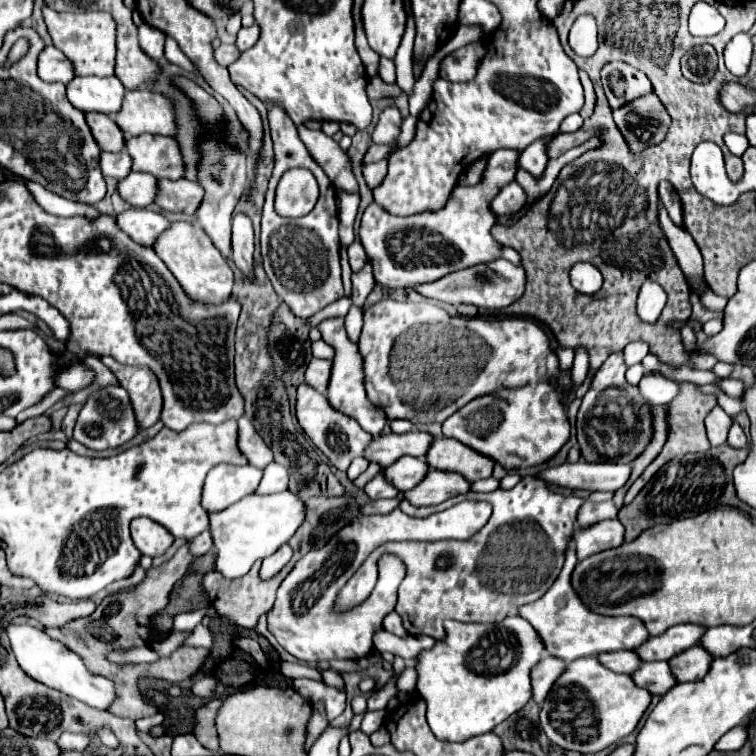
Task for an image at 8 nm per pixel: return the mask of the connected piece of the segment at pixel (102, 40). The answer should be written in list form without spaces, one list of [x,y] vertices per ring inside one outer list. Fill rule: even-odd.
[[[48,6],[42,8],[44,22],[52,36],[54,46],[72,62],[76,76],[112,76],[114,58],[116,58],[116,24],[108,12],[82,12],[82,14],[64,14],[54,12]]]

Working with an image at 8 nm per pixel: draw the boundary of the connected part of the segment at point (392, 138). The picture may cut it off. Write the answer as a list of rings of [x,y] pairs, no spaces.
[[[388,106],[380,112],[380,120],[372,132],[372,140],[376,144],[388,144],[392,146],[392,150],[388,152],[386,158],[390,158],[390,154],[394,152],[396,148],[396,142],[398,142],[398,136],[402,132],[402,114],[396,106]]]

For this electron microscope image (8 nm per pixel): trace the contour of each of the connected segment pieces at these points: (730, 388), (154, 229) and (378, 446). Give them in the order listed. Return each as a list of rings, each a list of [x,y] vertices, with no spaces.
[[[724,378],[724,379],[719,379],[714,380],[714,382],[711,383],[716,383],[718,384],[718,387],[720,390],[725,390],[727,394],[730,394],[732,397],[740,397],[742,398],[744,389],[743,389],[743,382],[740,380],[735,380],[731,378]]]
[[[130,208],[122,214],[116,216],[118,228],[124,230],[134,242],[152,248],[156,244],[156,236],[166,232],[170,228],[170,220],[152,210],[142,210],[142,208]]]
[[[412,430],[406,434],[382,434],[368,444],[368,448],[364,450],[364,458],[386,468],[406,454],[422,458],[428,450],[428,444],[432,444],[432,436],[420,430]]]

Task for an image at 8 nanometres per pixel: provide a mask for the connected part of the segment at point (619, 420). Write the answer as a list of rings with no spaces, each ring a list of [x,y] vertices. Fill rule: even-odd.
[[[614,352],[598,368],[590,384],[590,390],[582,400],[582,406],[578,410],[578,446],[586,462],[630,464],[652,442],[652,406],[646,404],[638,386],[626,382],[624,372],[626,364],[622,362],[622,352]]]

